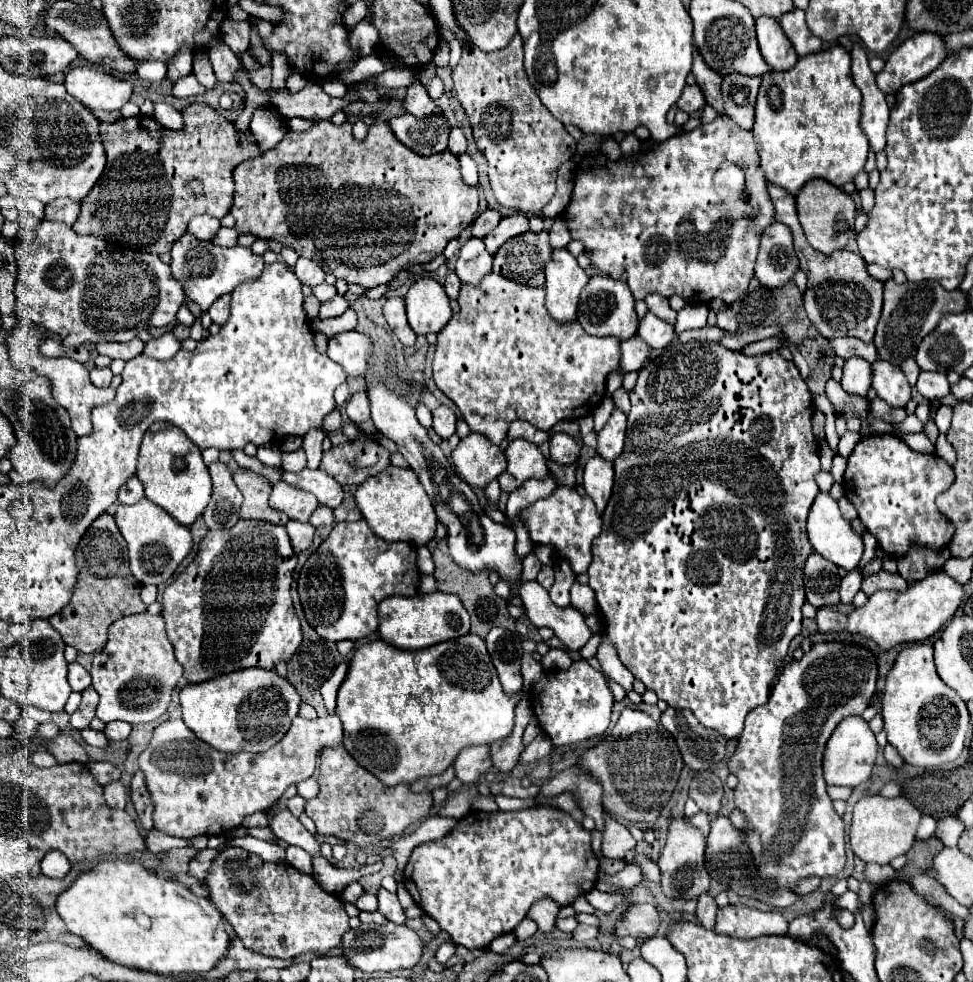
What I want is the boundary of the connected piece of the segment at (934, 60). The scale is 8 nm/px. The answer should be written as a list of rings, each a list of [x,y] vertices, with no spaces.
[[[916,33],[888,57],[884,69],[876,75],[876,83],[882,93],[896,93],[900,87],[930,75],[946,55],[942,37]]]

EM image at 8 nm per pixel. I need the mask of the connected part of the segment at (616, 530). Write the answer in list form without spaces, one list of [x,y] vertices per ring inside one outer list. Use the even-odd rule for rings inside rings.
[[[690,341],[686,345],[664,351],[658,359],[652,359],[648,365],[644,365],[638,371],[636,387],[630,391],[630,401],[632,411],[628,415],[626,445],[622,455],[614,461],[614,491],[602,513],[602,533],[592,543],[594,559],[588,569],[588,585],[594,589],[606,633],[616,645],[624,667],[636,679],[640,679],[646,689],[656,691],[658,699],[666,701],[670,707],[690,709],[704,727],[716,729],[726,741],[738,741],[746,715],[768,701],[770,685],[788,653],[788,645],[802,629],[800,607],[806,601],[802,569],[814,551],[806,533],[806,517],[814,497],[818,495],[814,475],[820,471],[818,443],[812,433],[812,395],[796,365],[786,361],[778,351],[764,355],[744,355],[742,351],[732,351],[720,343]],[[682,451],[698,451],[700,459],[686,463],[666,463],[666,457],[682,457]],[[698,477],[716,477],[716,481],[722,481],[722,489],[702,489],[702,485],[698,485]]]

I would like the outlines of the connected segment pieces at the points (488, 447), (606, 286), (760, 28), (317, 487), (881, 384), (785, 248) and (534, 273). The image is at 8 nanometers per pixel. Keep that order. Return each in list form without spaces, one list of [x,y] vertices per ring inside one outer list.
[[[470,433],[452,451],[456,473],[470,487],[486,487],[506,469],[506,455],[484,435]]]
[[[596,275],[588,281],[580,295],[576,321],[584,327],[588,335],[594,337],[618,337],[620,341],[630,339],[638,329],[638,315],[634,311],[634,297],[622,279],[612,279],[610,275]]]
[[[758,17],[756,19],[756,33],[758,33],[760,51],[766,59],[766,63],[770,65],[770,69],[786,71],[796,65],[798,53],[792,47],[790,39],[784,35],[784,31],[776,19]]]
[[[302,469],[298,473],[282,471],[282,481],[316,495],[320,505],[336,509],[342,503],[342,485],[320,469]]]
[[[876,359],[872,367],[872,387],[876,389],[878,397],[892,407],[904,407],[910,401],[910,383],[904,371],[896,363],[884,359]]]
[[[774,221],[764,229],[756,261],[756,277],[766,287],[782,287],[798,269],[798,257],[792,247],[792,233],[786,225]]]
[[[540,231],[540,233],[522,233],[518,237],[512,237],[510,241],[506,241],[506,245],[502,245],[498,249],[498,253],[494,255],[494,273],[502,273],[504,277],[510,279],[518,279],[524,285],[544,285],[544,265],[550,259],[552,247],[548,243],[548,231]]]

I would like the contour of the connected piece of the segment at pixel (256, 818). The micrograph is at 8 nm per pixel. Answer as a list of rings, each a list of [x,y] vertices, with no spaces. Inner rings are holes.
[[[252,813],[252,815],[248,815],[244,821],[242,821],[242,825],[244,827],[266,827],[270,821],[268,821],[268,815],[266,813]]]

